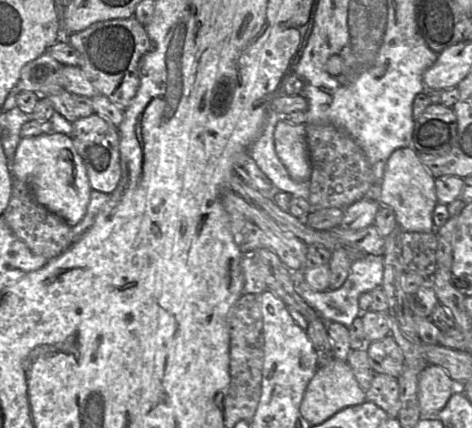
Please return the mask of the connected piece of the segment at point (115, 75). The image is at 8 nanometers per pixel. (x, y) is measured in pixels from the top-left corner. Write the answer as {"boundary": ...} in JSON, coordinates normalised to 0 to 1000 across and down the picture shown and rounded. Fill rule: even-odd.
{"boundary":[[[282,37],[269,44],[210,49],[169,75],[146,79],[140,93],[165,119],[165,157],[208,217],[265,257],[294,203],[294,145],[318,114],[307,61]]]}

